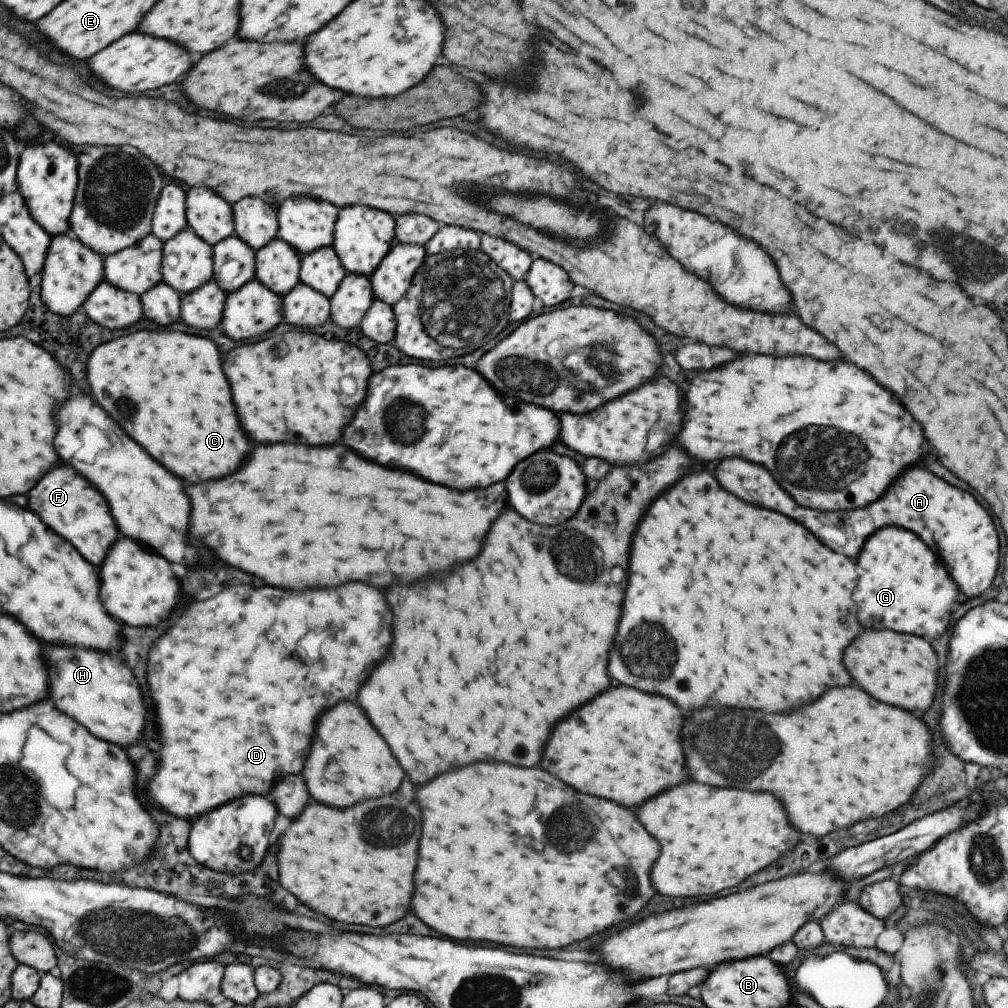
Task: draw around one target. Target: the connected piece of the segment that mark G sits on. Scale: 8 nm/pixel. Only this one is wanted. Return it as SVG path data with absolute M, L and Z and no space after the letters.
M894 526L882 527L882 530L874 532L862 548L862 554L858 558L858 572L860 572L860 578L852 598L858 604L858 618L862 626L908 632L908 634L924 636L926 640L940 638L946 632L952 616L954 600L958 598L960 592L956 588L956 594L954 594L954 584L946 568L930 548L926 550L926 544L914 532L908 532L904 528L894 528Z

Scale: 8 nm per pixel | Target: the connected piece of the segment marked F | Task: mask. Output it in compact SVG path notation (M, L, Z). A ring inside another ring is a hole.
M58 466L46 474L36 488L28 492L28 504L46 526L66 538L94 566L102 564L108 548L118 540L118 528L104 496L84 476L68 466Z

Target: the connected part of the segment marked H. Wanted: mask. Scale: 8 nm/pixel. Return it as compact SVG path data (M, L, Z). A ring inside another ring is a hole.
M64 646L48 648L44 658L50 672L50 700L60 712L72 716L100 740L120 746L132 746L140 740L146 724L146 706L136 676L126 664L102 652Z

